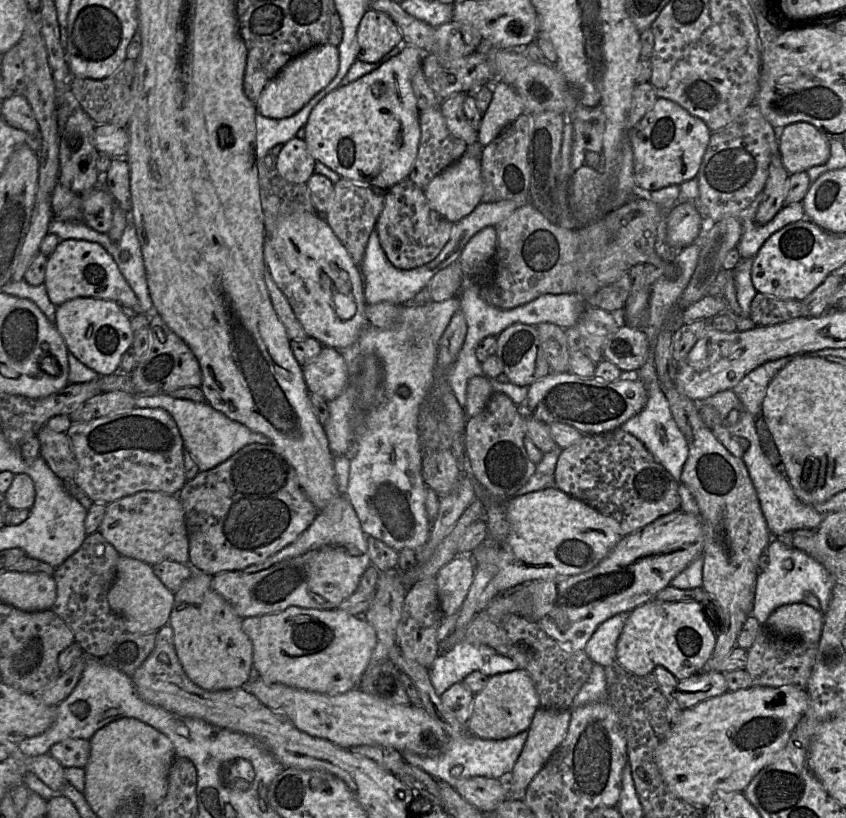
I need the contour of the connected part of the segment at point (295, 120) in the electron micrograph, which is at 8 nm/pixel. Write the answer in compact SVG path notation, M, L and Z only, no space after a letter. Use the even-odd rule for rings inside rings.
M322 89L322 90L321 90L319 93L317 93L299 112L297 112L296 114L294 114L294 115L292 115L292 116L290 116L290 117L287 117L287 118L273 119L273 118L265 117L265 116L263 116L263 115L261 115L261 114L258 113L257 116L256 116L256 146L255 146L256 158L258 159L258 158L261 158L261 157L265 156L265 155L269 152L269 150L272 149L274 146L276 146L276 145L278 145L278 144L284 144L284 143L286 143L287 141L289 141L290 139L295 138L295 137L296 137L296 134L297 134L298 131L299 131L299 129L304 128L304 126L306 125L307 120L308 120L308 118L309 118L309 115L310 115L312 109L313 109L313 108L317 105L317 103L318 103L322 98L324 98L329 92L331 92L331 90L326 93L326 90L325 90L325 89Z

